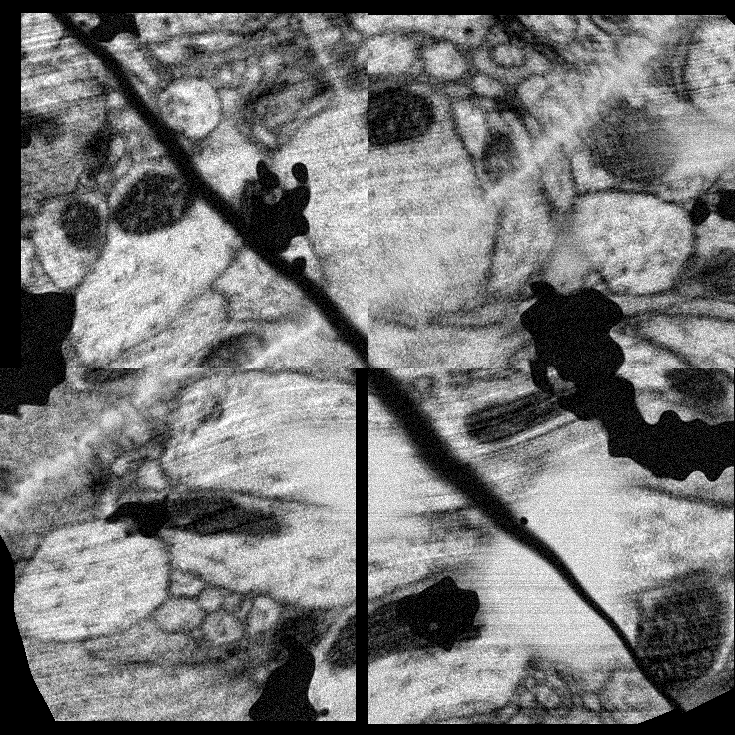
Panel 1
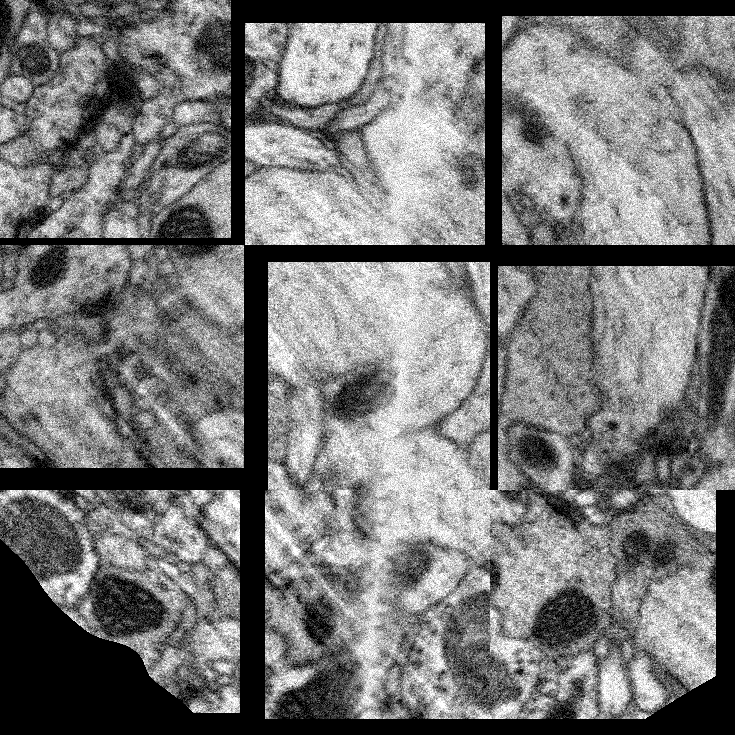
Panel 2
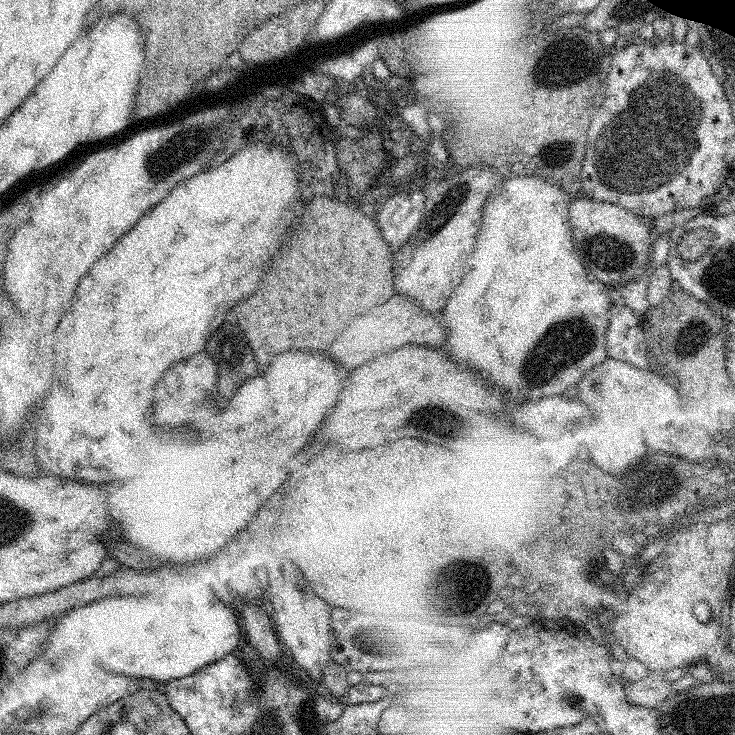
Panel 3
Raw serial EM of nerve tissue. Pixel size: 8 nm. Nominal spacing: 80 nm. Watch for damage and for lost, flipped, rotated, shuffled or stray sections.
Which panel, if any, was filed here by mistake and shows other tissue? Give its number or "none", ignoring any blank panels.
none

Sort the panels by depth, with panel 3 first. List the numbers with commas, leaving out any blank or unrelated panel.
3, 2, 1

